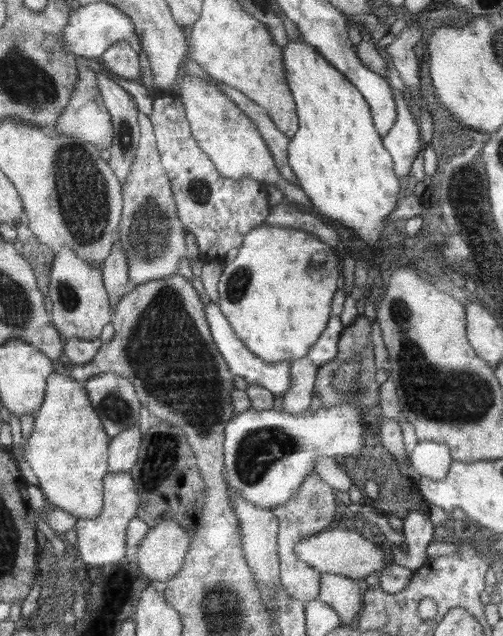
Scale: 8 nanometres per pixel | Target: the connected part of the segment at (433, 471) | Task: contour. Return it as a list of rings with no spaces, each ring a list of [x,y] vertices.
[[[420,442],[410,460],[420,477],[433,480],[446,479],[453,461],[449,447],[437,442]]]

